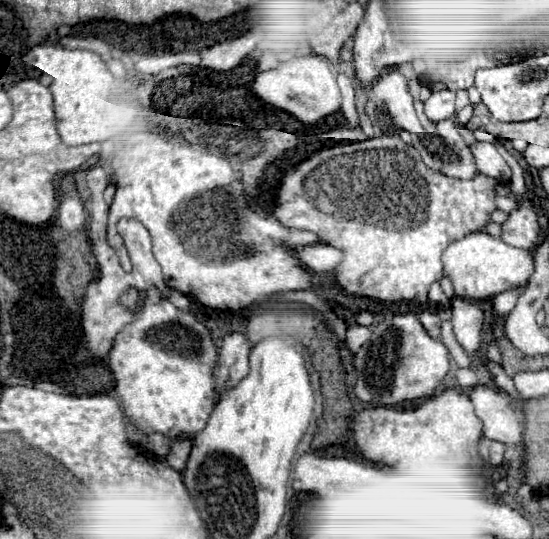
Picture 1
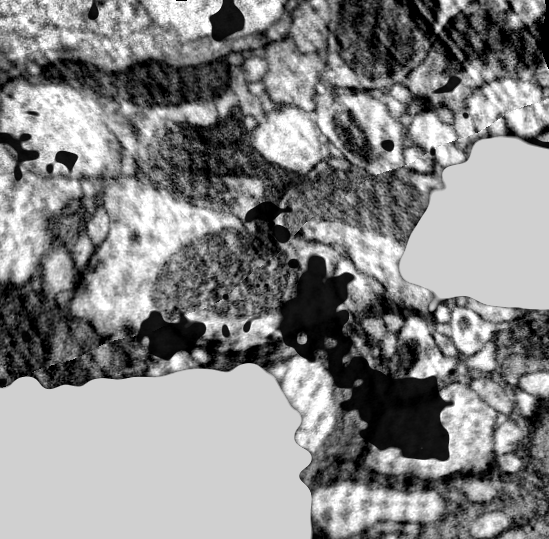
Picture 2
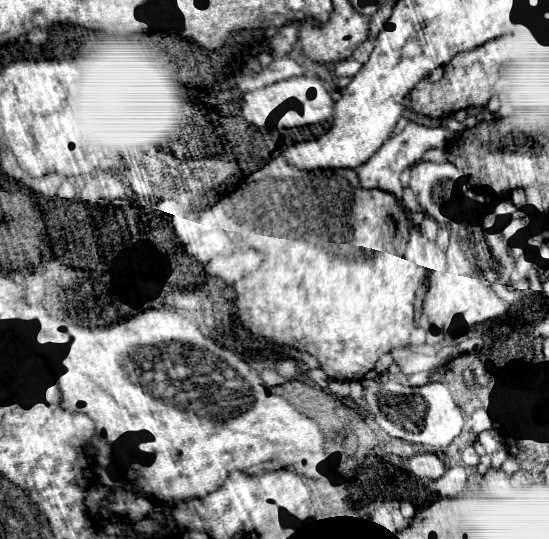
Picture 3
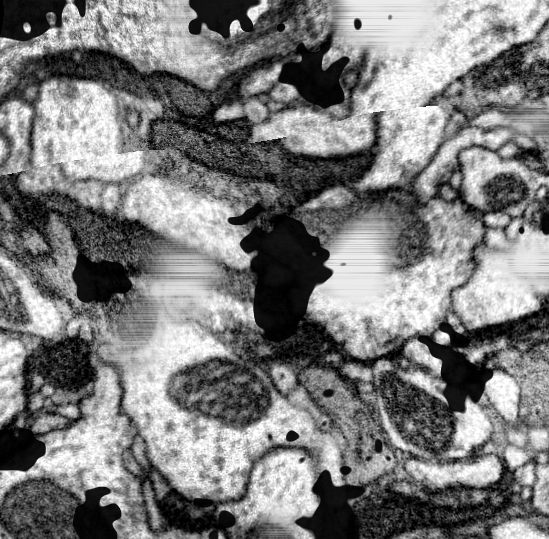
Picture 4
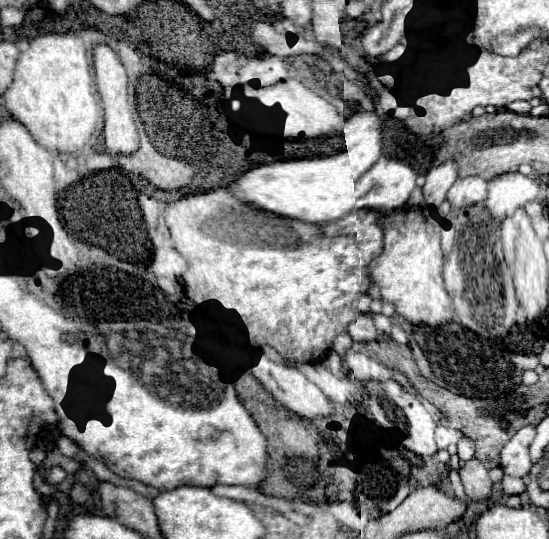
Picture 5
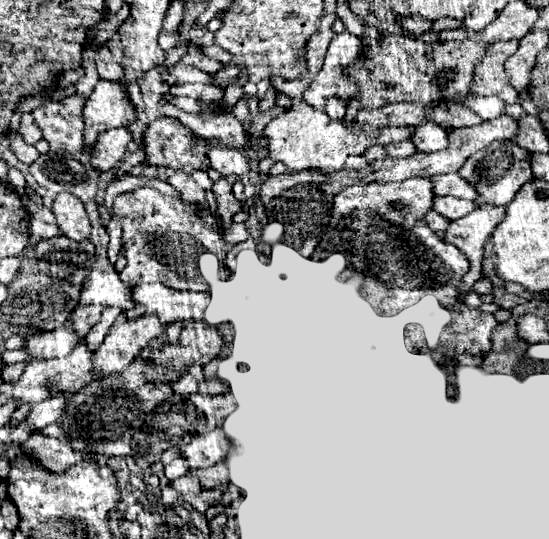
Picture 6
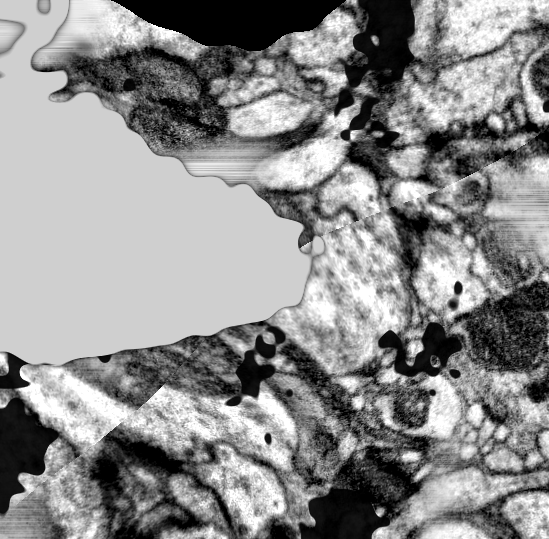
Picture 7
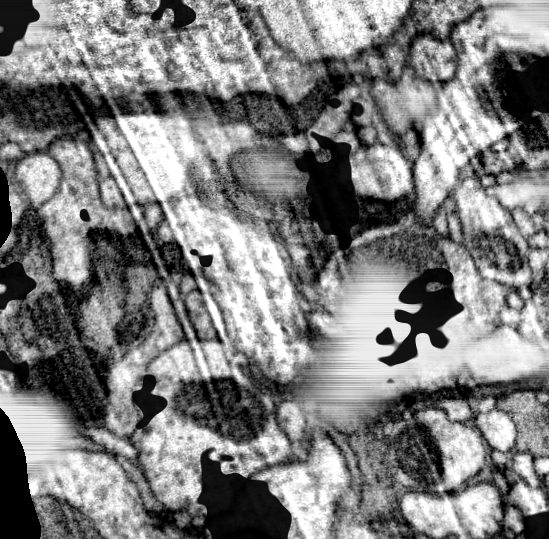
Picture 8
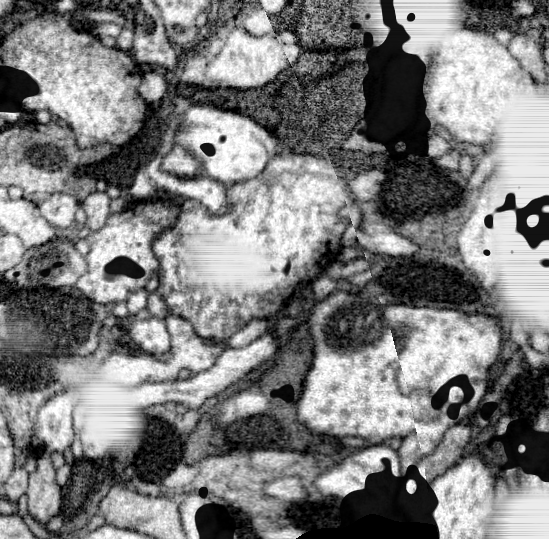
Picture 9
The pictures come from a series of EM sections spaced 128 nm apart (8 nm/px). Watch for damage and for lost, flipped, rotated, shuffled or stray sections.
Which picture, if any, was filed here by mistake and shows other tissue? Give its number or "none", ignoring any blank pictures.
6

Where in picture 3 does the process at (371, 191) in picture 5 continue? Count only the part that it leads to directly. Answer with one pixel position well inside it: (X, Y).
(383, 170)

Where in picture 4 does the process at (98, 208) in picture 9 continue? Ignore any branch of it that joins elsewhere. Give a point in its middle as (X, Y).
(504, 183)

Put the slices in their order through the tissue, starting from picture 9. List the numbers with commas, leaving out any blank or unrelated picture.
9, 5, 7, 3, 4, 8, 1, 2

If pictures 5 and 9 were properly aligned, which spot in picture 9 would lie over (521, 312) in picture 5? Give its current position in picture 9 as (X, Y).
(6, 268)

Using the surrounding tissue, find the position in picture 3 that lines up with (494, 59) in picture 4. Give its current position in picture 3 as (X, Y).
(474, 49)

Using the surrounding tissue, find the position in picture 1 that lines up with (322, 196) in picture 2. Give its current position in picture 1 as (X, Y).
(374, 169)

